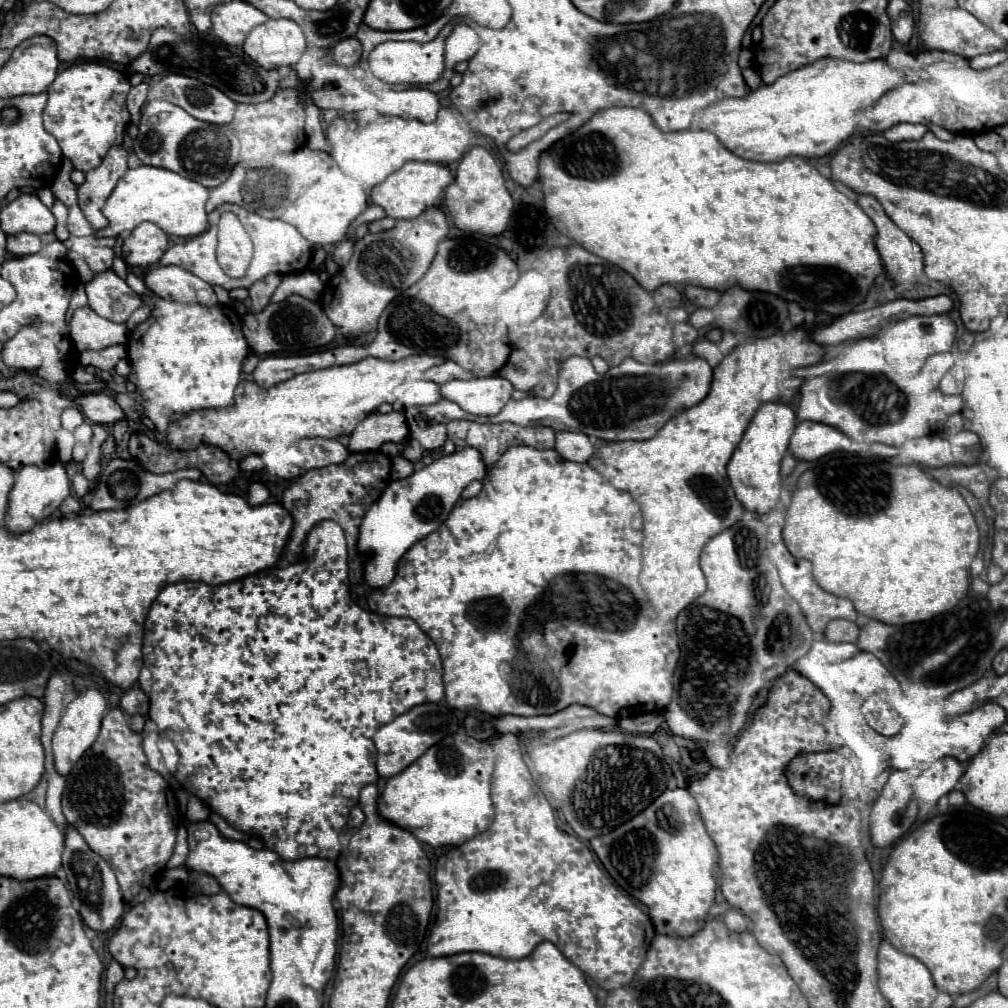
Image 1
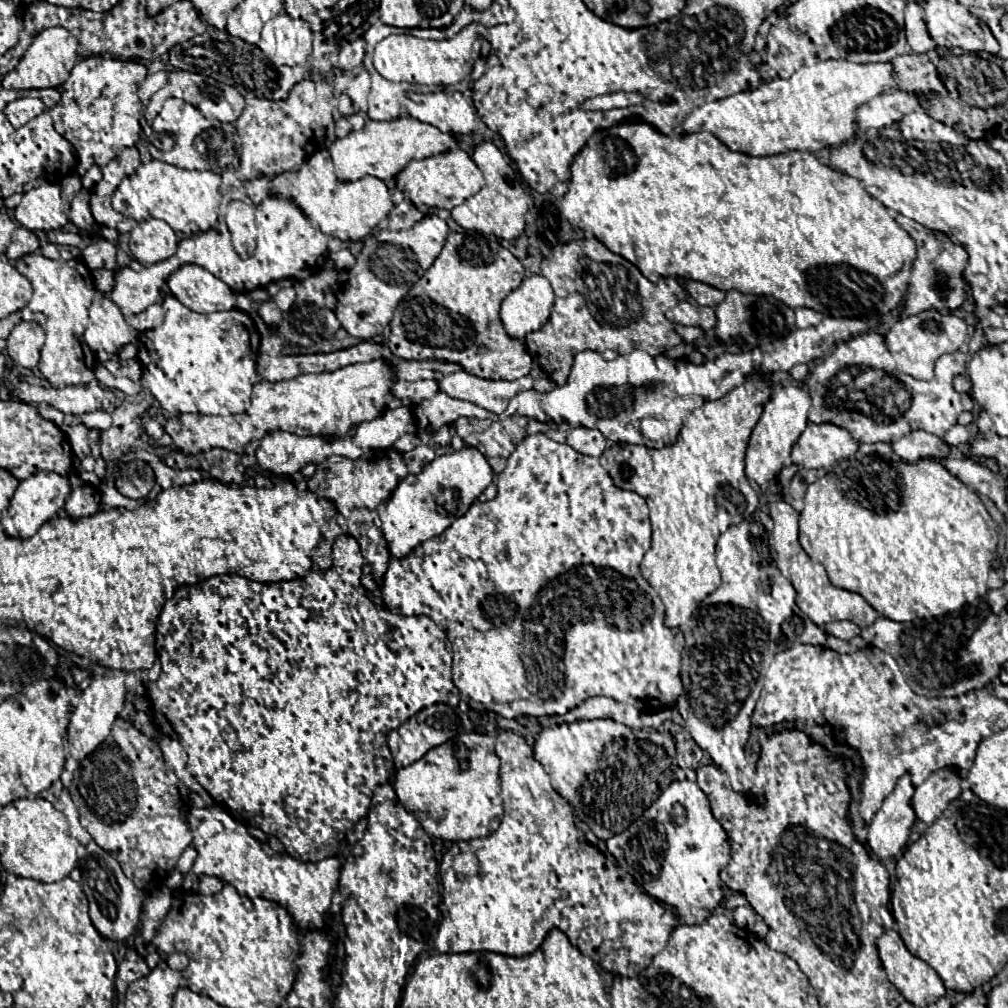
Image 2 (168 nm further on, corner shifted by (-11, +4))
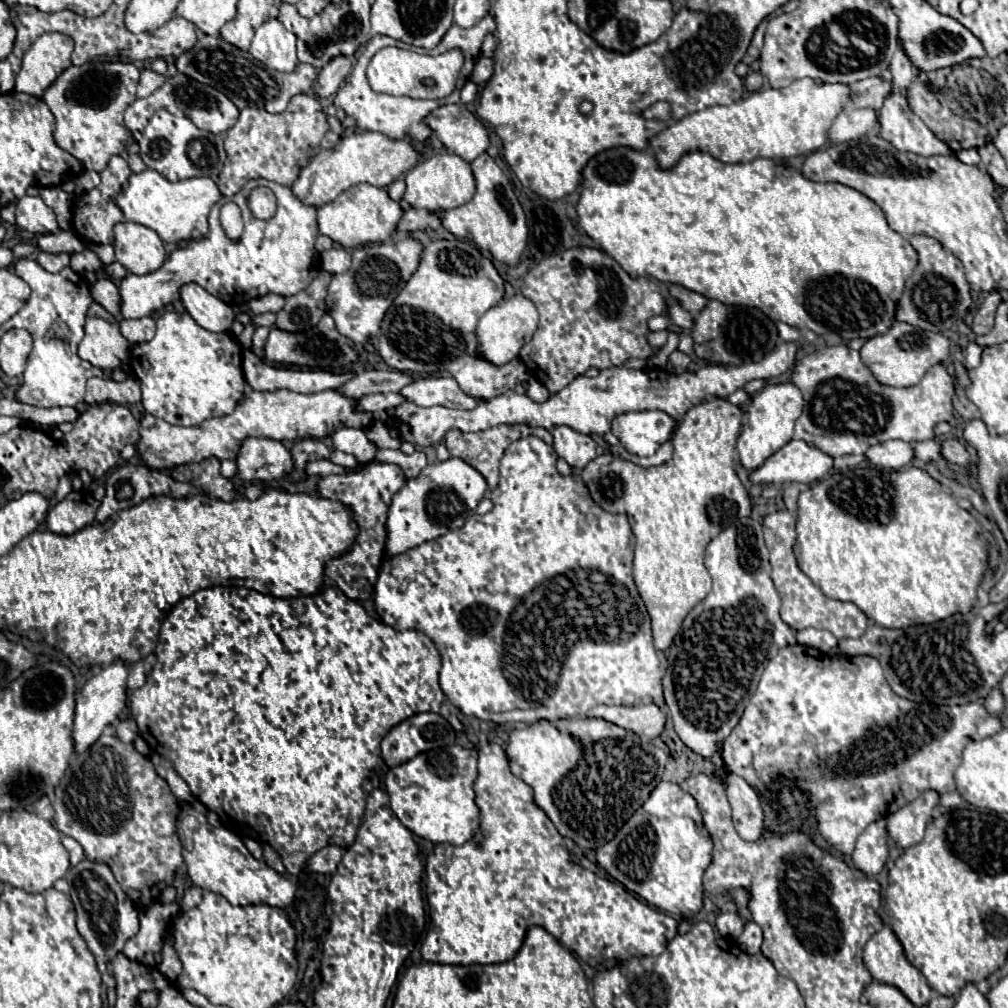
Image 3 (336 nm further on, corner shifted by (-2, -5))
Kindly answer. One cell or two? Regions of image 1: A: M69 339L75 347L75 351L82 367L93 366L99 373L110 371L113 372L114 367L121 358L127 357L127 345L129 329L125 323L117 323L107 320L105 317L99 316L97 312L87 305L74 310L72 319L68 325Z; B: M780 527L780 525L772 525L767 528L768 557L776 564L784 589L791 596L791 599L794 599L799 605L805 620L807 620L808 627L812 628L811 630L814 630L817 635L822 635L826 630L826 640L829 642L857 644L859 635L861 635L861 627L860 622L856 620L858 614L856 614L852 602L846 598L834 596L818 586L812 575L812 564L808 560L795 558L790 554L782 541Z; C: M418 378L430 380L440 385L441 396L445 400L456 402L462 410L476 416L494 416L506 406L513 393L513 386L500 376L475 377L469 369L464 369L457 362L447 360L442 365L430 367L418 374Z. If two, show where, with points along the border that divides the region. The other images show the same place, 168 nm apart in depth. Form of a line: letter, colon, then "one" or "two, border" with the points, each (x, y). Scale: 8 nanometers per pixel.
A: two, border (124, 344), (114, 343), (101, 349), (85, 349), (78, 353)
B: two, border (856, 621), (837, 617), (827, 624), (826, 629)
C: two, border (474, 377), (450, 379), (440, 385)

